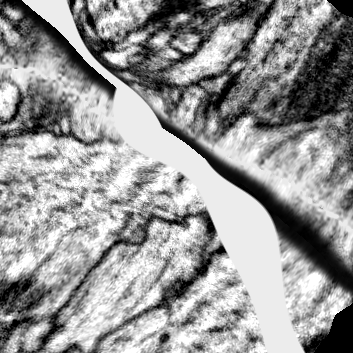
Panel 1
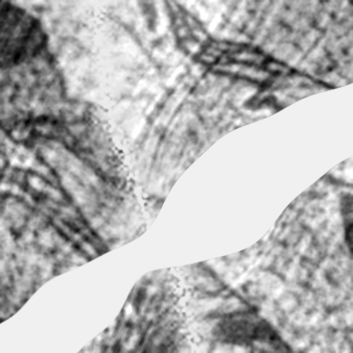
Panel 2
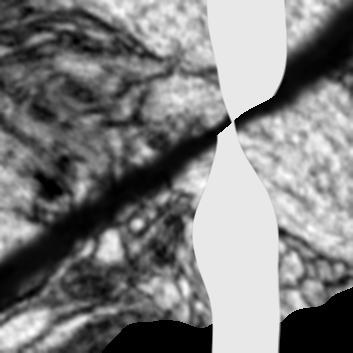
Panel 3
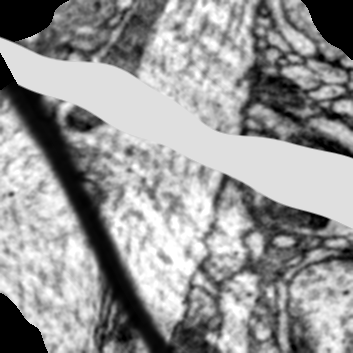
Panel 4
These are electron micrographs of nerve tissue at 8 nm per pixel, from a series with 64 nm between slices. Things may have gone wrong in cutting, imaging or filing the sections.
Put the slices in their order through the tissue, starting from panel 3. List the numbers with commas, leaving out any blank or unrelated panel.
3, 1, 4, 2

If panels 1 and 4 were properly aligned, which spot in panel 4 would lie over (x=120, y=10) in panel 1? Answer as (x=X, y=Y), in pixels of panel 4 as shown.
(x=319, y=295)

